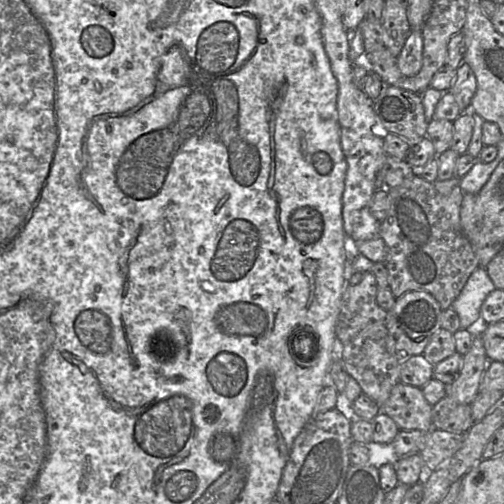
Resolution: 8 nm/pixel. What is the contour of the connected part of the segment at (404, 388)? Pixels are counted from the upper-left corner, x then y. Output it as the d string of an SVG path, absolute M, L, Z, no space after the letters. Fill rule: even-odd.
M398 382L392 388L388 399L380 405L380 412L388 415L400 430L429 432L433 429L432 407L425 399L421 388Z

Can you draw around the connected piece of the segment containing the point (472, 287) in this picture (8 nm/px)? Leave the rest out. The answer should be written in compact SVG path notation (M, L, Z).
M477 267L468 278L451 308L458 314L462 329L481 322L481 307L486 297L496 289L486 268Z

